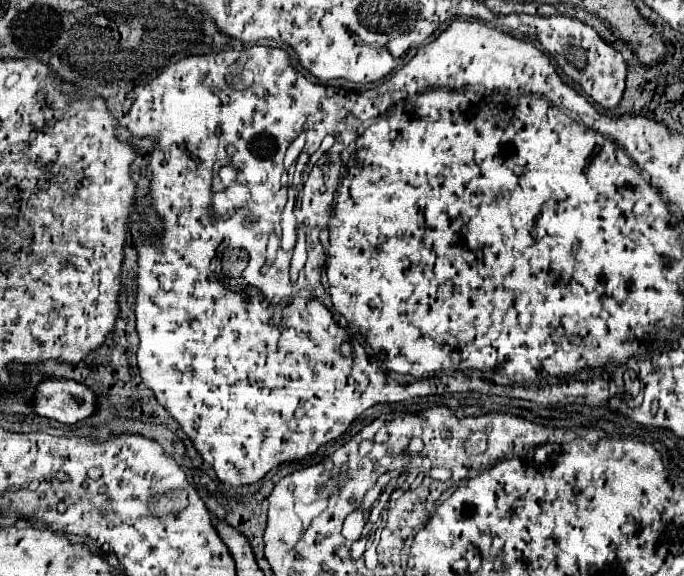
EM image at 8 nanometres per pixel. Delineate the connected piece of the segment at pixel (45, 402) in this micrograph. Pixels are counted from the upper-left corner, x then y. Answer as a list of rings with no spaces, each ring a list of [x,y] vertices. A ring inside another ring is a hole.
[[[47,379],[37,387],[33,409],[43,417],[75,425],[95,413],[97,397],[89,387],[77,381]]]

